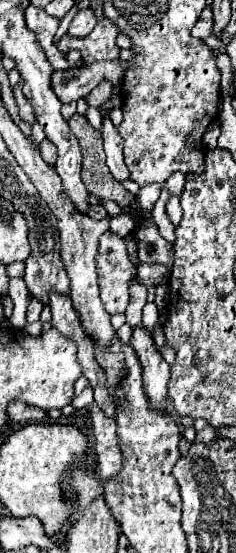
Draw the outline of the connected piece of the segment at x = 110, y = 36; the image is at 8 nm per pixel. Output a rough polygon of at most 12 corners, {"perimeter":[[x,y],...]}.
{"perimeter":[[104,17],[84,39],[56,41],[62,53],[80,51],[86,65],[116,59],[118,31]]}

